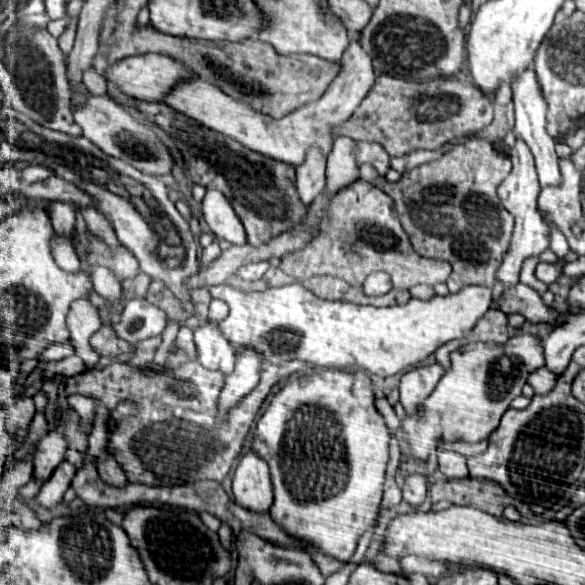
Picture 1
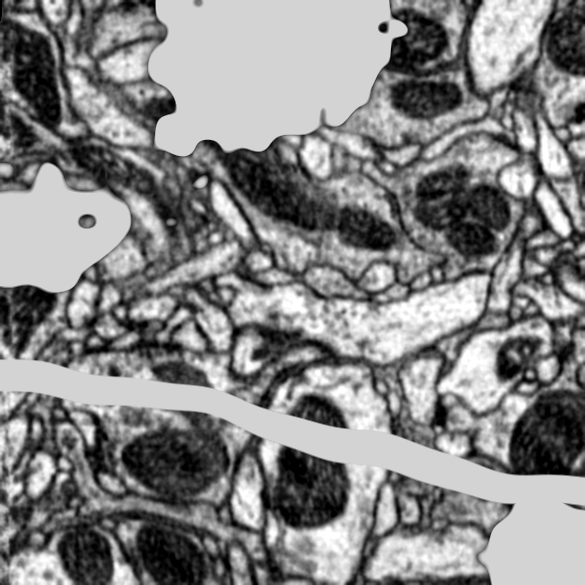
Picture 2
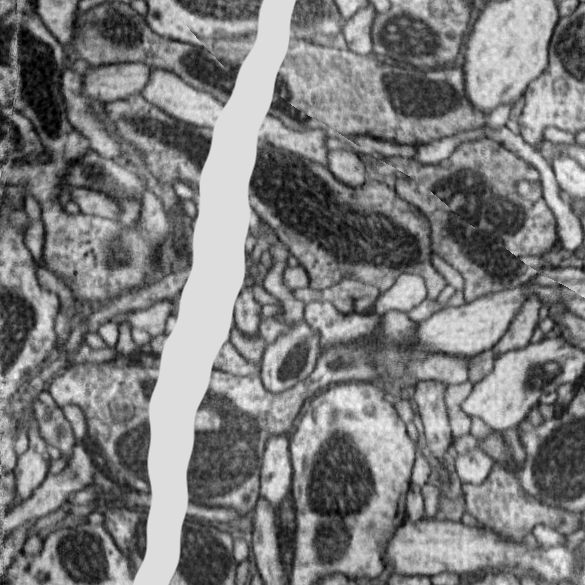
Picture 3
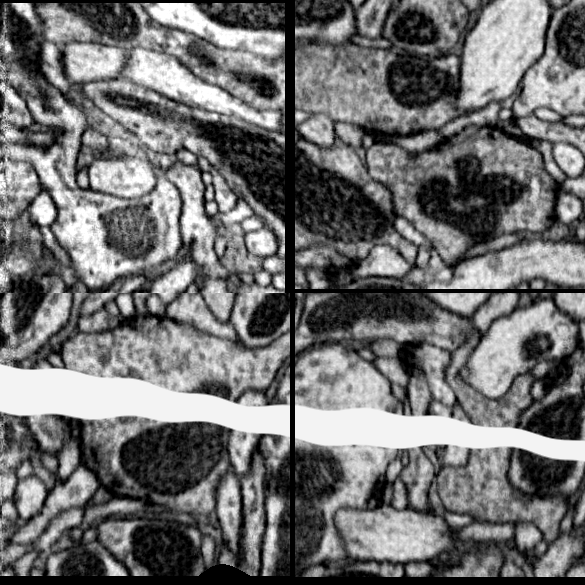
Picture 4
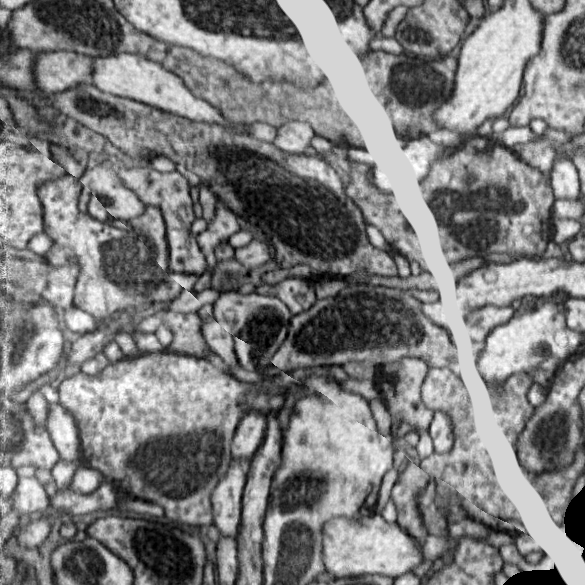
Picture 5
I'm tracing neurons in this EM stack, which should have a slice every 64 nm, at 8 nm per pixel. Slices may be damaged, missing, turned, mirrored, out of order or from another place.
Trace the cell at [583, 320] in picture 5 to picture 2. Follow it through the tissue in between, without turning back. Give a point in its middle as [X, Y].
[554, 304]

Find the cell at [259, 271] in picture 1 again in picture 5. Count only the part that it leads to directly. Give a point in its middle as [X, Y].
[256, 255]

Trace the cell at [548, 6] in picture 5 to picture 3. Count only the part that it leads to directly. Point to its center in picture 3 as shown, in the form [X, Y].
[567, 6]

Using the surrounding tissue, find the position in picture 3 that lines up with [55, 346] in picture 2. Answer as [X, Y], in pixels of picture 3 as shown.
[41, 365]

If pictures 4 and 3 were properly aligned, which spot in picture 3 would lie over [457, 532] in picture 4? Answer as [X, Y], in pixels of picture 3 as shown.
[481, 540]

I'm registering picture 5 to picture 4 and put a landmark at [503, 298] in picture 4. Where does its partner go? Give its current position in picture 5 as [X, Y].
[497, 312]

